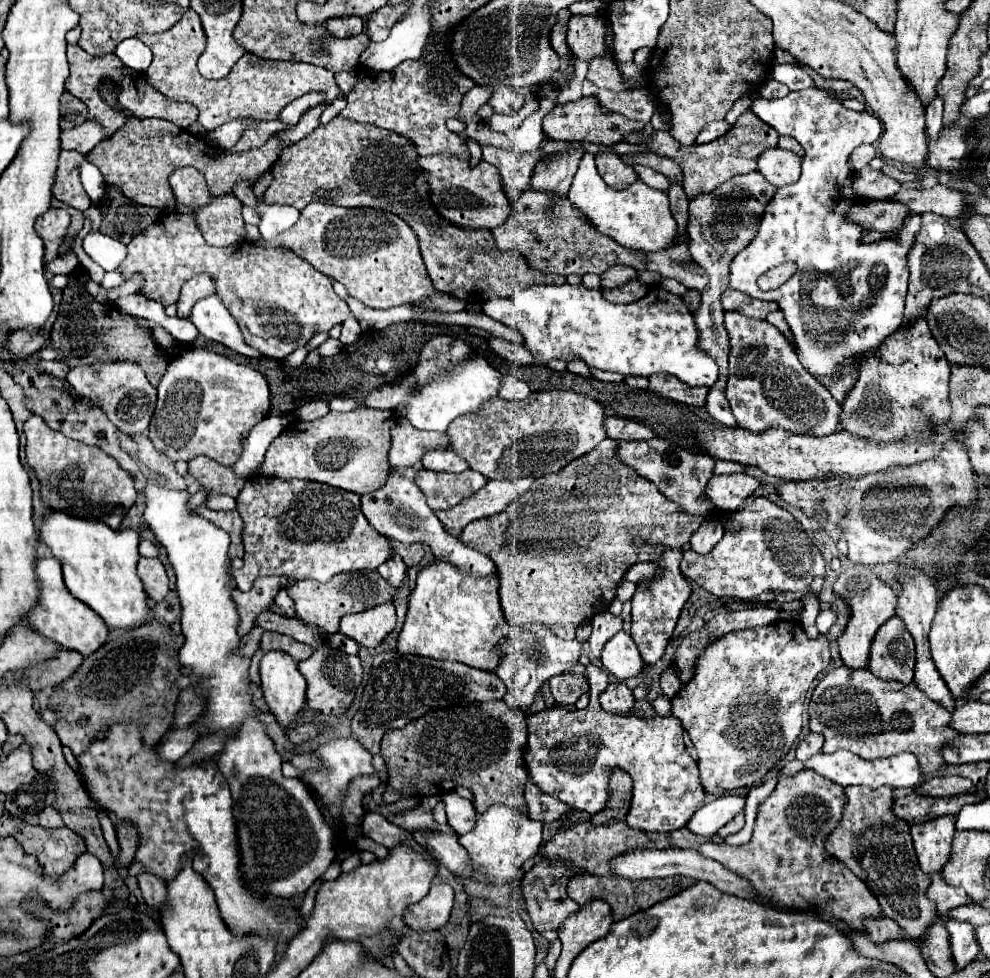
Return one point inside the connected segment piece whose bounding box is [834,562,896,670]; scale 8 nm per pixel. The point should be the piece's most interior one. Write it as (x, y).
(872, 603)

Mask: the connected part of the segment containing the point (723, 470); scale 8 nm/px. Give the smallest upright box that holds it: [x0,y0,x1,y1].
[714,460,744,476]

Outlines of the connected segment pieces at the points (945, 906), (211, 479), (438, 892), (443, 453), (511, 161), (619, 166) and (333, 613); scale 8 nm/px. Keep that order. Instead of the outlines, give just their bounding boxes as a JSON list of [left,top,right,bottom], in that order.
[[926,874,974,916],[188,456,244,496],[404,884,454,932],[422,448,468,472],[482,146,544,204],[596,152,634,190],[288,570,394,634]]

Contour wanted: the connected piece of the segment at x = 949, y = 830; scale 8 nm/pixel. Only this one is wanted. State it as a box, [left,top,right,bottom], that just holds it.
[910,816,956,874]

